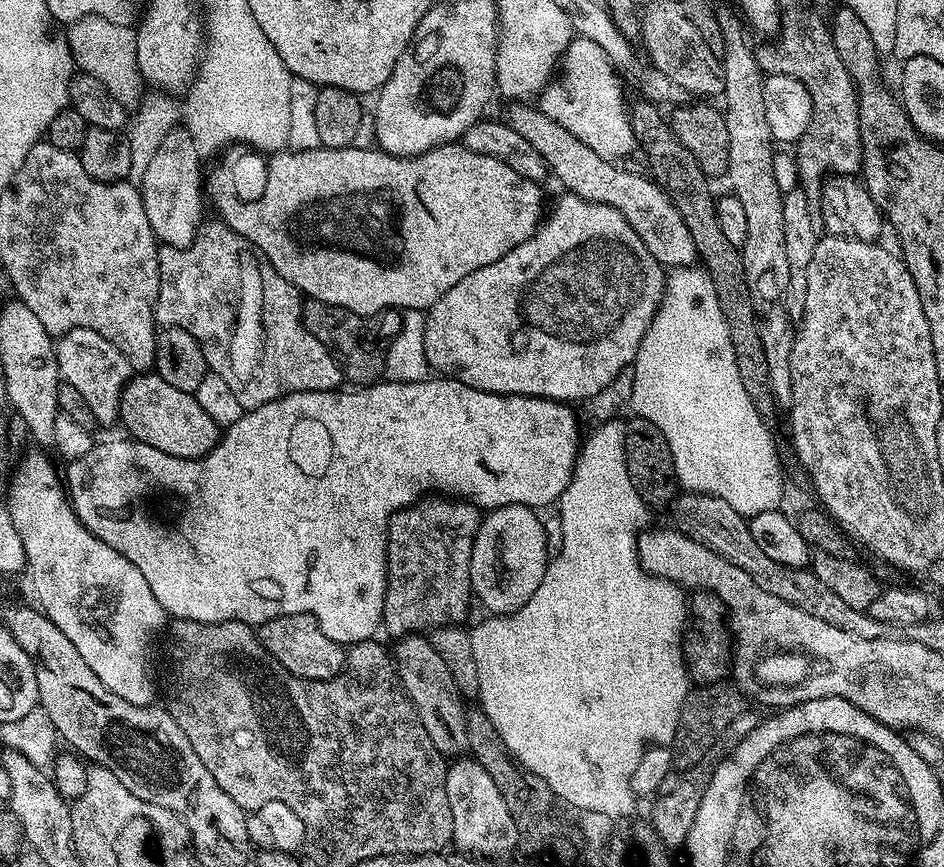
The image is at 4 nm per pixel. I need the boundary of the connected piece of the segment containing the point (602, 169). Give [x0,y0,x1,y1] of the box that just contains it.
[510,106,697,269]

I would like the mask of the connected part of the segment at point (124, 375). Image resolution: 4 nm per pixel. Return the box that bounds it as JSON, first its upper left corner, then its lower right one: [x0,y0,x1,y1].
[55,328,134,425]

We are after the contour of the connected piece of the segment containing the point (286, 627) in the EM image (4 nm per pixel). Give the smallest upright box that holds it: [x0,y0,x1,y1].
[258,612,345,680]

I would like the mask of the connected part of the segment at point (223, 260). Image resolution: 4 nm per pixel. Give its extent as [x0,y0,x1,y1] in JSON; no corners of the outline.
[154,222,342,410]

